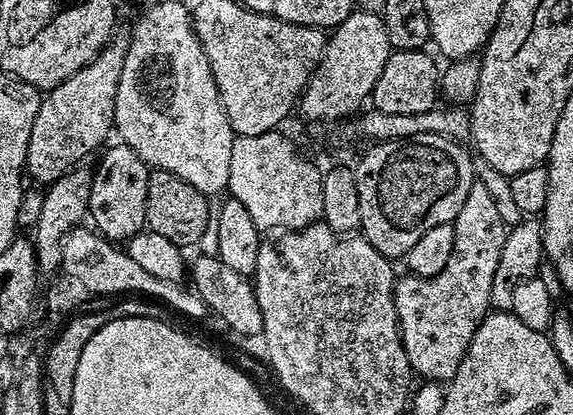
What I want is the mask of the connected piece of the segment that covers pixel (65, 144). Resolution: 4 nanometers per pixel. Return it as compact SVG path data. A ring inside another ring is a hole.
M116 27L112 37L104 48L97 54L95 60L88 62L79 72L75 72L63 84L48 91L36 113L35 123L31 128L31 138L28 141L28 154L25 157L26 173L34 177L36 183L48 184L58 179L59 176L72 170L74 166L82 163L93 150L97 149L101 142L112 133L114 120L115 96L118 95L119 78L123 72L123 63L127 56L127 48L130 46L131 32L128 27Z

